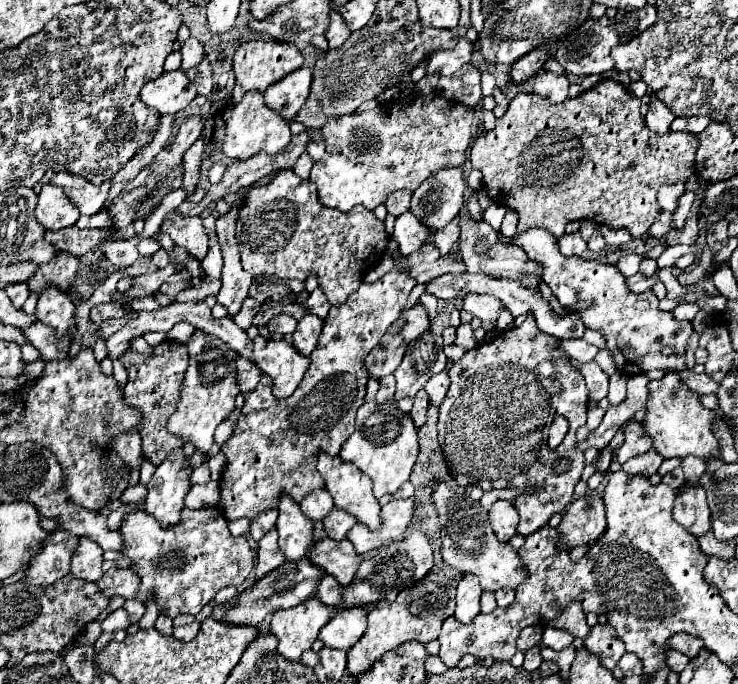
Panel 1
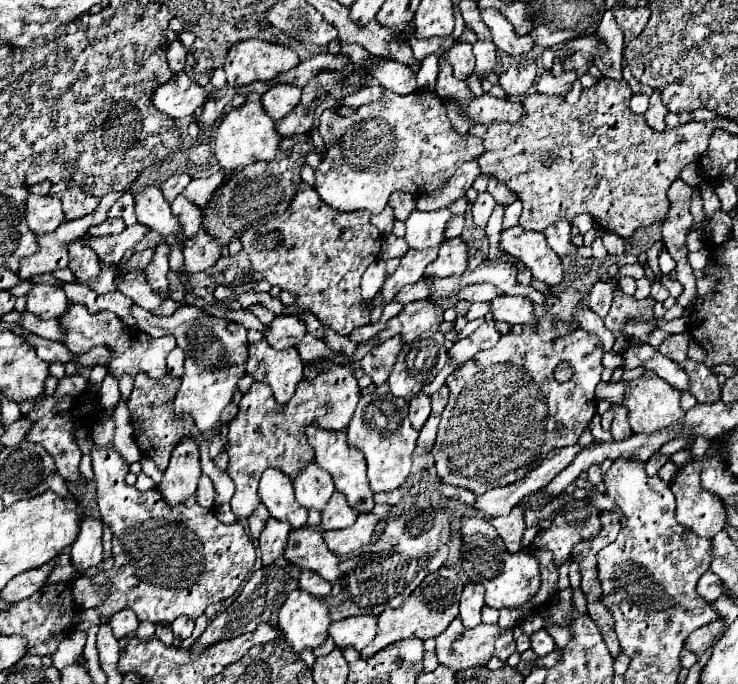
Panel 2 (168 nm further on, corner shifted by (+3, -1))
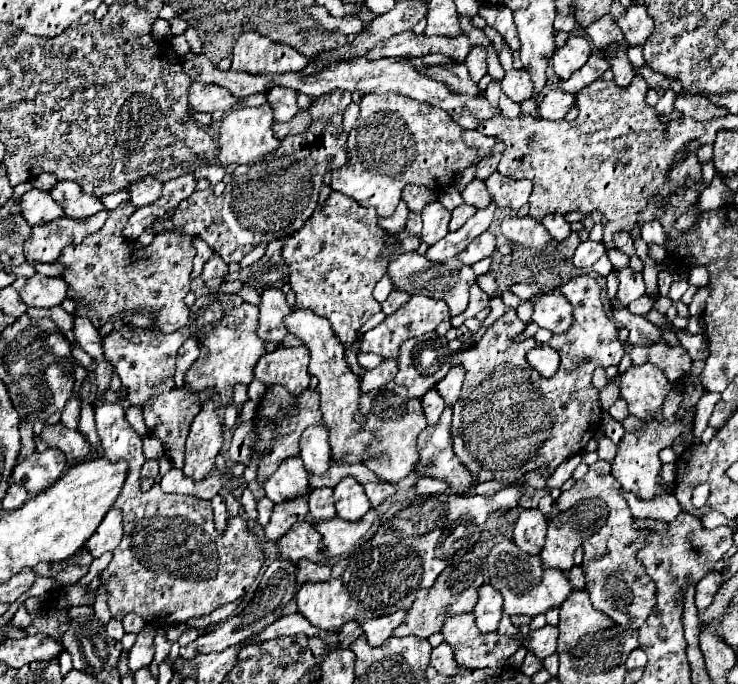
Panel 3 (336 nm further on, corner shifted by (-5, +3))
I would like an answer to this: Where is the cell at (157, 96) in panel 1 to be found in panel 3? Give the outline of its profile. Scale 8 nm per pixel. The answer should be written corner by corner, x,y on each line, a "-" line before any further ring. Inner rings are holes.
194,83
188,95
190,107
202,113
214,113
214,111
230,111
236,107
238,99
218,85
206,85
206,83

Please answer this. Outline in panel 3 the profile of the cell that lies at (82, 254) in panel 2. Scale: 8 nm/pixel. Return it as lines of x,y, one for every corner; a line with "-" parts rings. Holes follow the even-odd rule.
130,201
120,203
116,209
112,209
108,213
106,225
98,233
92,233
80,245
66,247
62,251
62,257
58,261
64,265
62,277
68,283
68,297
78,303
78,307
74,309
74,315
76,317
90,317
92,325
98,327
98,329
104,323
108,323
114,315
118,315
118,321
116,321
114,329
120,331
122,337
136,337
134,335
134,325
124,321
122,315
124,313
140,313
140,315
146,315
146,317
152,319
150,331
154,331
154,333
174,333
188,323
190,309
184,305
184,297
190,291
190,271
192,271
192,259
196,255
196,249
192,247
192,239
184,233
156,233
154,241
148,247
140,245
138,241
130,243
122,235
122,229
136,209
138,207
132,205

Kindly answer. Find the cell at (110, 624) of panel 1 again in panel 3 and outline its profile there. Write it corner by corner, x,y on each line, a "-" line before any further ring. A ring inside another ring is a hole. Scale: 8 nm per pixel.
110,619
110,621
106,623
106,633
108,633
112,639
120,641
120,639
122,639
122,635
125,634
125,631
122,623
120,623
118,619

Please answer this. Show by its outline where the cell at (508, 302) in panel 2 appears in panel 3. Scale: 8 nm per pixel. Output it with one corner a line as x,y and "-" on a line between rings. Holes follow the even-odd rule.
558,289
550,293
542,293
534,297
534,301
536,305
534,305
532,321
538,327
550,329
552,333
566,333
566,329
570,329
570,325
574,323
570,303
566,301
566,297
562,297
562,293
558,293

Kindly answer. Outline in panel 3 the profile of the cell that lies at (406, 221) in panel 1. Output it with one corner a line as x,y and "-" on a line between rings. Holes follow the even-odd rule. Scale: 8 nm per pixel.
432,201
430,205
424,207
422,211
424,227
422,227
422,241
428,245
434,245
448,233
448,223
450,223
450,211
440,203

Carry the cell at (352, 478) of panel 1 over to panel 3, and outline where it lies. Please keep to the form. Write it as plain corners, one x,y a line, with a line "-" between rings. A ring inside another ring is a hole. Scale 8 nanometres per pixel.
292,309
290,315
286,315
286,321
284,321
288,333
296,335
298,339
302,339
302,343
310,349
310,375
314,375
320,383
318,383
318,393
320,393
320,411
322,411
322,419
324,423
328,425
328,431
330,431
330,449
332,449
332,457
340,463
360,463
360,453
366,451
370,439
372,439
372,433
370,431
364,431
362,425
354,419
354,411
358,411
358,397
360,397
360,375
356,375
350,365
346,363
344,359
344,345
338,341
330,321
326,321
324,317
318,317
312,309

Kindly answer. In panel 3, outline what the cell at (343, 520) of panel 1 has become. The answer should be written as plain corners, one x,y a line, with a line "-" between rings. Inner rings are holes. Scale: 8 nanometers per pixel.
346,477
334,487
334,499
336,515
346,521
362,519
362,515
372,507
364,493
364,485
360,485
354,477

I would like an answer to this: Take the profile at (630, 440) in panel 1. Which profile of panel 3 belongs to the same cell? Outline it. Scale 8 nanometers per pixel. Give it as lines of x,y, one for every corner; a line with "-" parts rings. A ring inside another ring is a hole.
616,399
612,405
610,405
610,415
616,419
616,421
622,421
626,415
628,415
628,407
626,407
626,401
624,399

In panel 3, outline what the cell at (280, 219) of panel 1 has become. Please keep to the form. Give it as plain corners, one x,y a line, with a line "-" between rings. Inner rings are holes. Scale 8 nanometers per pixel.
332,191
330,197
324,201
324,205
316,207
314,215
306,221
306,225
298,233
284,239
286,245
282,249
282,257
286,265
292,269
290,283
292,291
296,293
296,307
314,309
318,315
326,317
332,323
338,339
348,347
356,341
358,337
356,331
360,329
360,325
364,325
372,315
380,311
380,303
372,297
372,291
388,267
388,263
378,257
380,249
384,249
388,233
380,229
376,221
378,215
372,207
362,207
352,197

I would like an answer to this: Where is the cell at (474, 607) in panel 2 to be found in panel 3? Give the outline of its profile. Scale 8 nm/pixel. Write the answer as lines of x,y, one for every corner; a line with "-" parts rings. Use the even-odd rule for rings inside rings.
482,585
478,589
478,603
474,607
476,625
482,633
492,633
498,629
498,621
502,619
502,595
490,587

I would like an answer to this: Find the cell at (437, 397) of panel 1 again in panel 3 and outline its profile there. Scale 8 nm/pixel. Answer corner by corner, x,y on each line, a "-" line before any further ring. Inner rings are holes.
446,407
440,421
426,429
428,435
418,437
418,465
414,471
426,477
434,477
444,481
450,487
450,493
464,495
468,489
476,487
476,475
458,461
452,451
452,431
450,431
452,409

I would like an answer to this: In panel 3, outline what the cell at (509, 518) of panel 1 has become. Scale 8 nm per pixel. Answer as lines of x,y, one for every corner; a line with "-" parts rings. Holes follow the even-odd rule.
526,509
514,523
514,543
528,555
540,555
548,519
538,509

